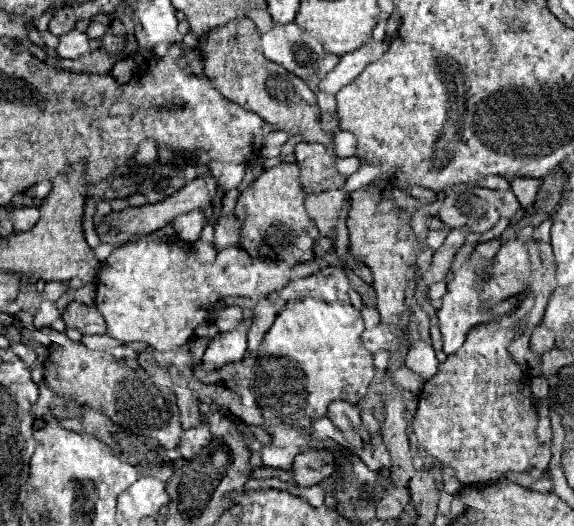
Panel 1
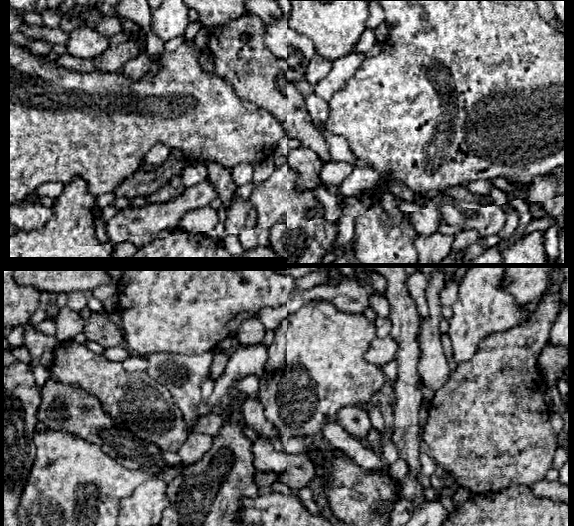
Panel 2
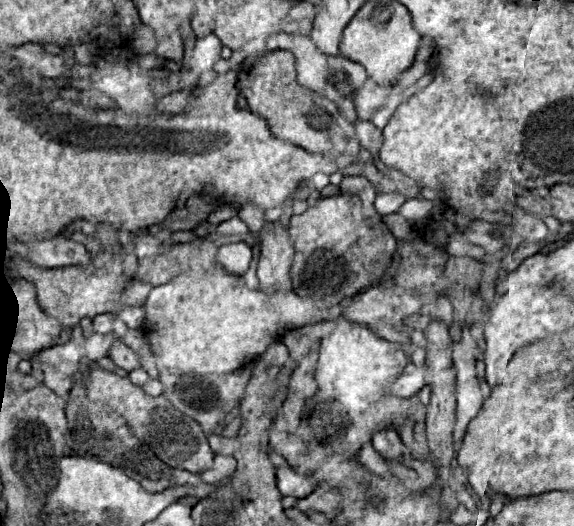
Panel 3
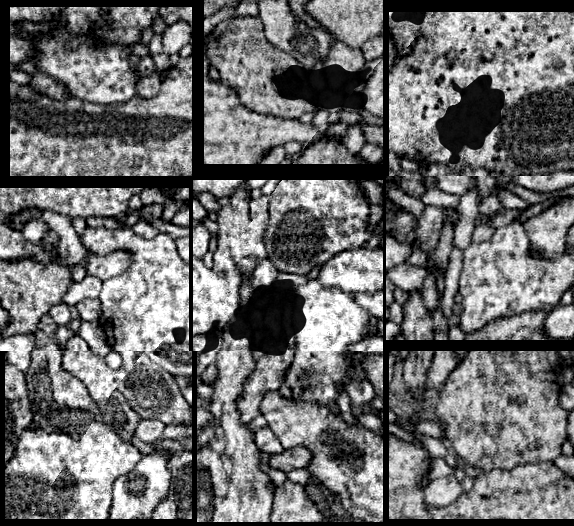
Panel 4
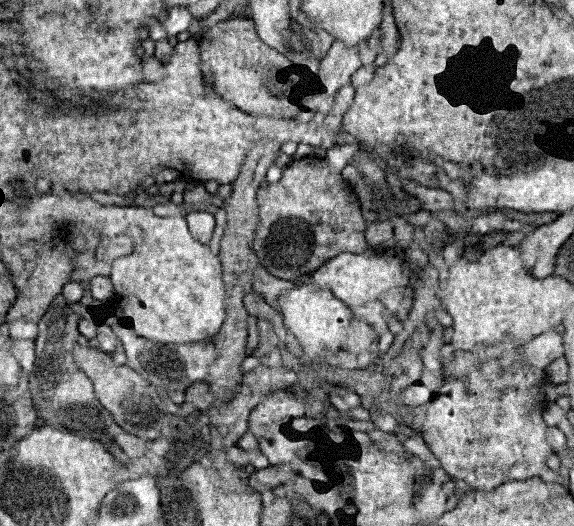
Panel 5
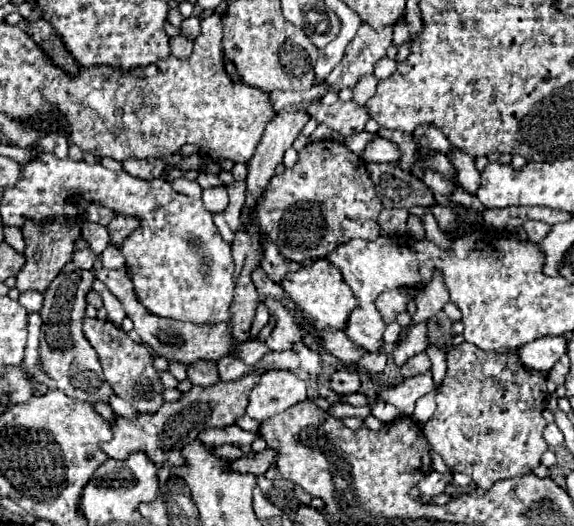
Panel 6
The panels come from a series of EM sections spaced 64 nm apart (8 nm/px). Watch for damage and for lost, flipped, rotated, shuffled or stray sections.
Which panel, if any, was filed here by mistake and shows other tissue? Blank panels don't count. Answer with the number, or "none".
none

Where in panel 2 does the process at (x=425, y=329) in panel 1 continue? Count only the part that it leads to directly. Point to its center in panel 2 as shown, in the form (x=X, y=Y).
(x=417, y=284)

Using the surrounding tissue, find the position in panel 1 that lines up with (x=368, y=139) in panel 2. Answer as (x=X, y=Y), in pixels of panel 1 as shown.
(x=376, y=134)

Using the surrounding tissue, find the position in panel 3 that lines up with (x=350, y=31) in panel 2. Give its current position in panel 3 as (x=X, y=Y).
(x=402, y=59)

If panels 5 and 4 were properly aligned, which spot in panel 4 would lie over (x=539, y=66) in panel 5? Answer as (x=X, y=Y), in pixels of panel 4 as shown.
(x=552, y=67)

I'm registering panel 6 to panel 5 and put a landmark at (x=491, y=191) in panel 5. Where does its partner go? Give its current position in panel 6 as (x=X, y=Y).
(x=507, y=187)

